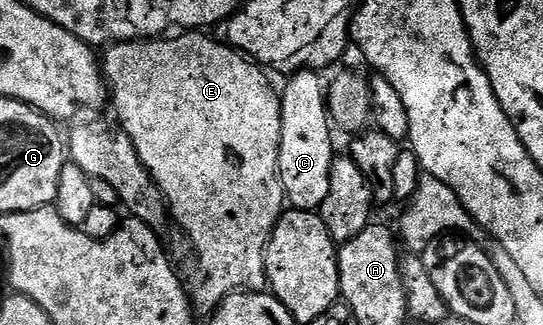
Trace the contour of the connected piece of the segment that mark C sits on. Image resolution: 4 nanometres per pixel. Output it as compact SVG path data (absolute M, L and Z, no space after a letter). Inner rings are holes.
M299 71L282 88L280 105L282 106L282 138L280 139L280 181L284 187L287 203L301 212L316 212L326 202L326 193L330 191L330 170L334 159L332 152L332 130L328 115L329 101L324 101L324 84L319 71Z

